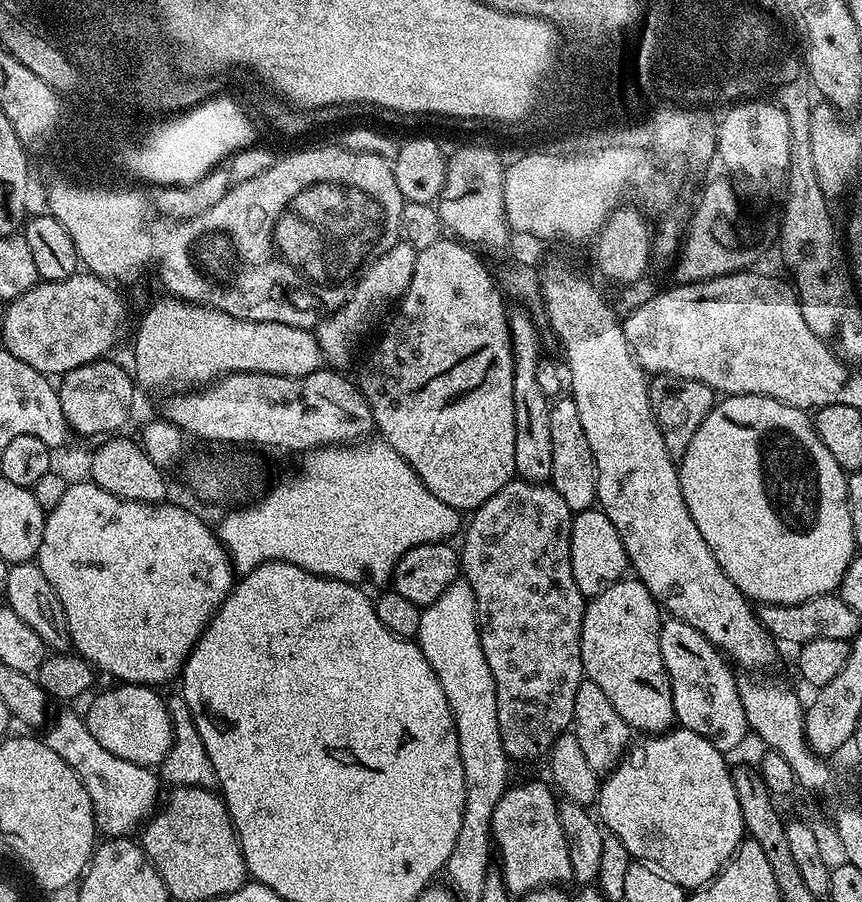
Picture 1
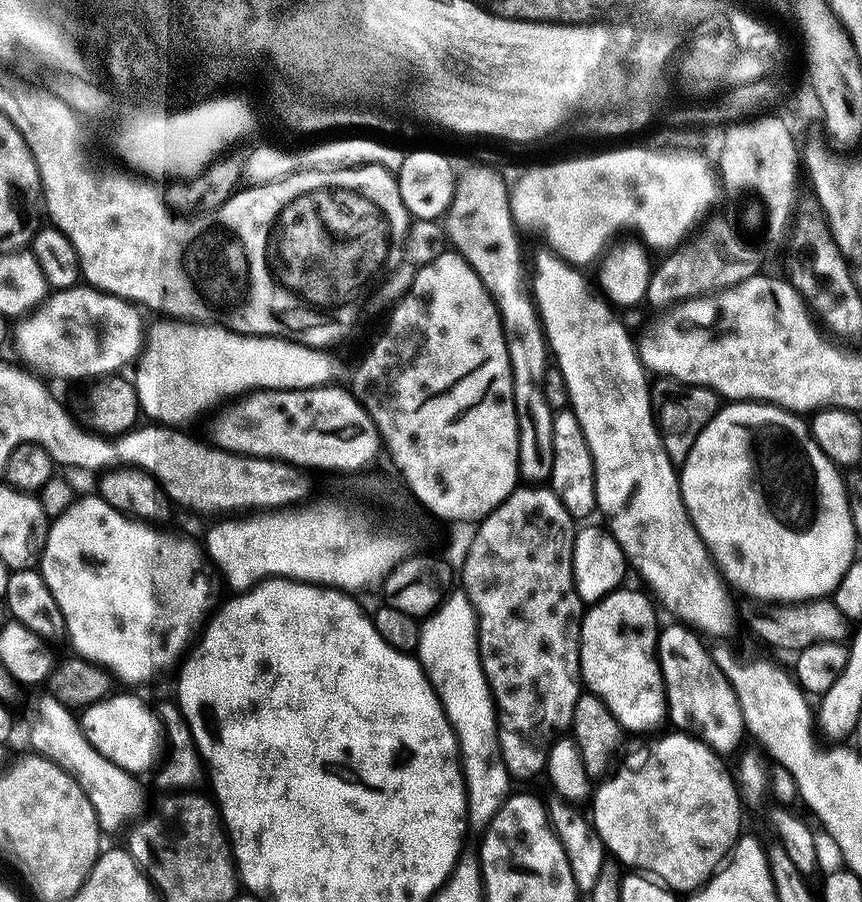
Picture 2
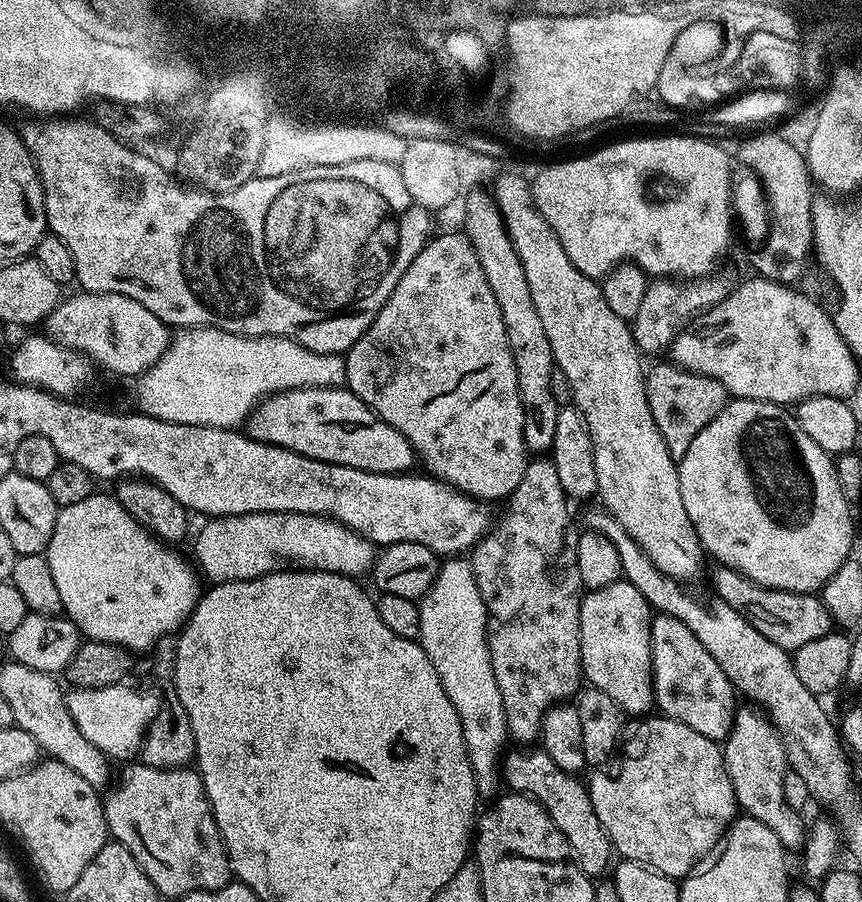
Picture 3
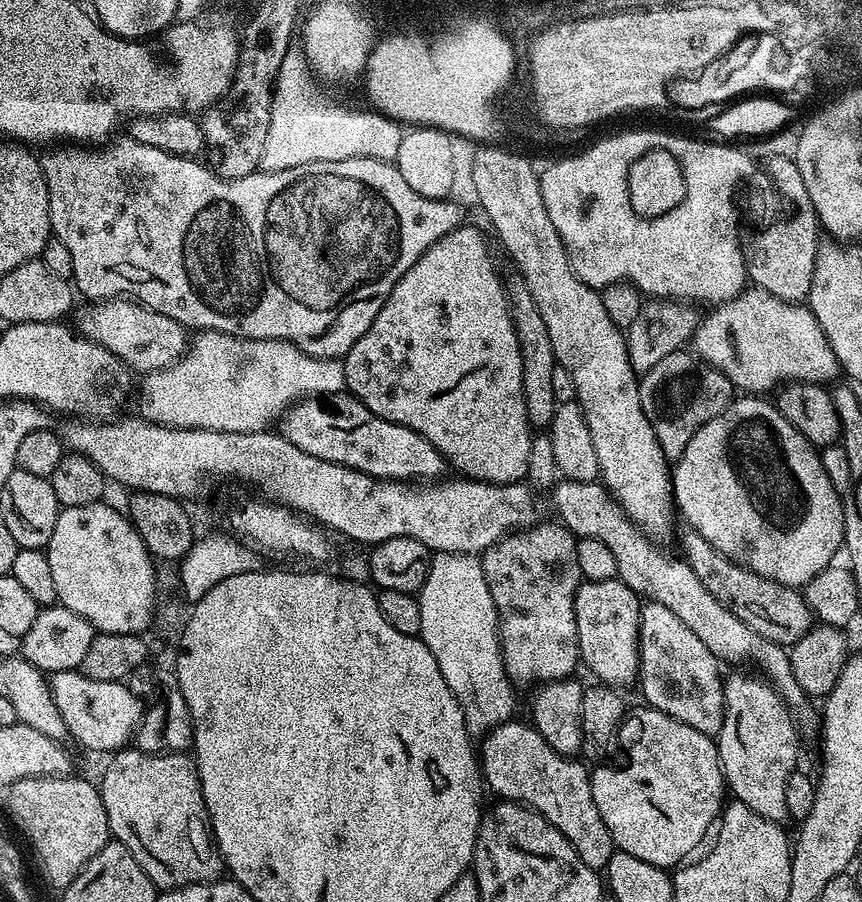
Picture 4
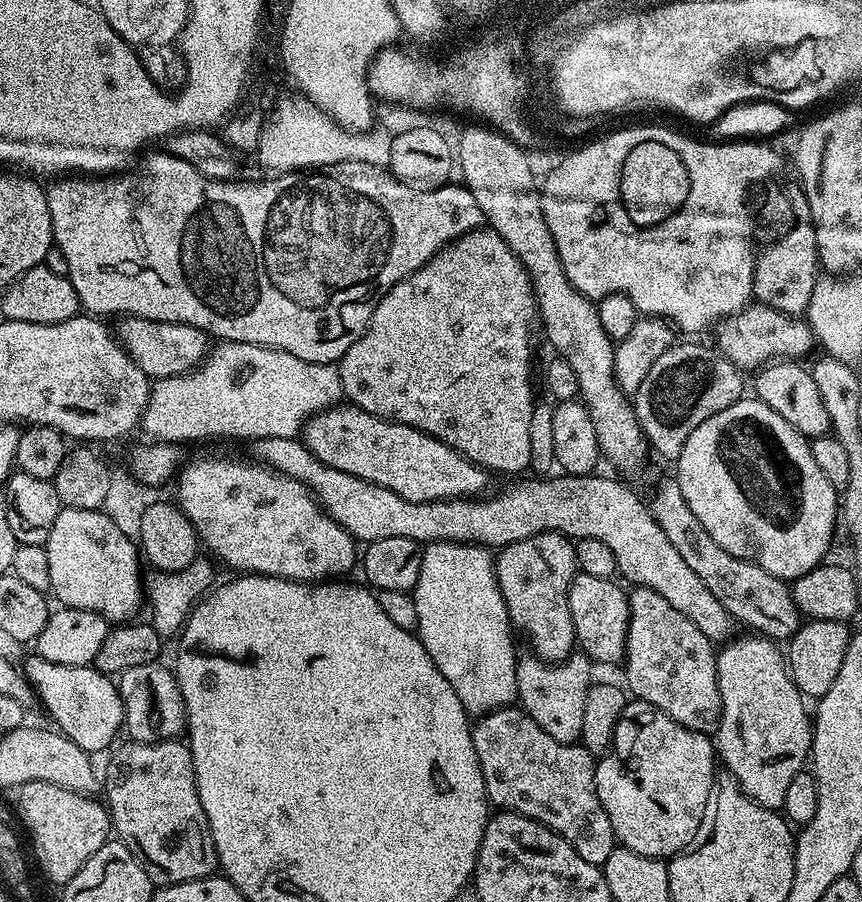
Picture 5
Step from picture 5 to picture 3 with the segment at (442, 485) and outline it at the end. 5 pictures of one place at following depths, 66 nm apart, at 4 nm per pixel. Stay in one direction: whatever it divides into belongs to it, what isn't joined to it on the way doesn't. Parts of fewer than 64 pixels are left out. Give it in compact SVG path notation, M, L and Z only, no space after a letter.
M347 387L292 388L263 400L246 421L247 435L327 464L360 468L363 472L404 474L409 471L405 441L364 405Z

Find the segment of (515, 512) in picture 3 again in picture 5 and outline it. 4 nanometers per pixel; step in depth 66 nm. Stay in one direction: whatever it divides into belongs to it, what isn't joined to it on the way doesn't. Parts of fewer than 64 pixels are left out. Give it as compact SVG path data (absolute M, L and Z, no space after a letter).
M544 532L522 542L507 544L499 549L494 563L509 621L528 635L528 644L532 647L529 649L541 660L567 660L577 647L568 601L572 580L578 574L575 543L560 532Z

